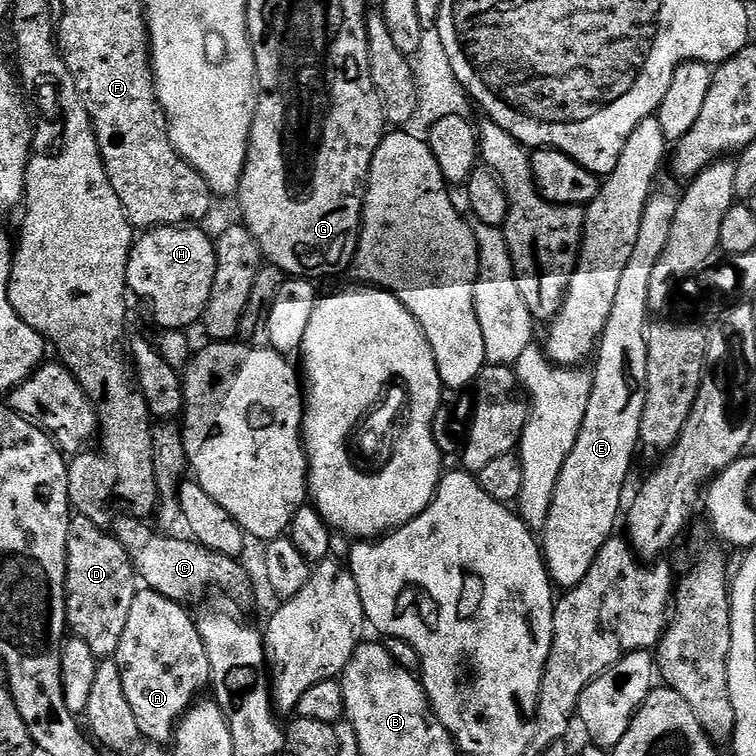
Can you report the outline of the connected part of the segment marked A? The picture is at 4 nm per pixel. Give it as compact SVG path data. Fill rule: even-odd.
M137 591L114 659L141 737L156 746L167 745L184 713L196 703L203 693L200 691L212 683L206 645L198 634L193 613L157 592Z

